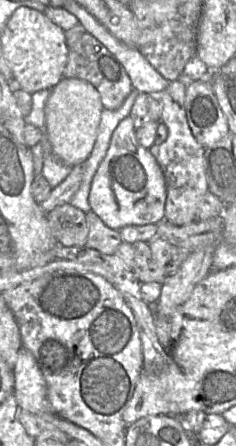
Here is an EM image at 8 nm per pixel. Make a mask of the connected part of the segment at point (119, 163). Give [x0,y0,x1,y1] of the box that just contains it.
[91,117,166,228]

